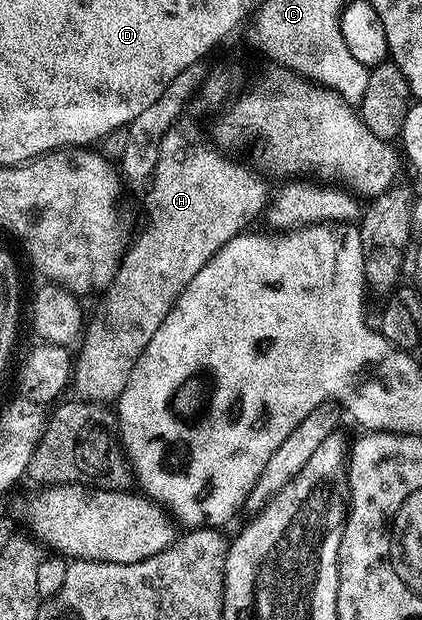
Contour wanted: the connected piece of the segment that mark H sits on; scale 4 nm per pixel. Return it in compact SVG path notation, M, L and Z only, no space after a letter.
M179 127L168 130L160 139L156 169L146 186L147 198L143 201L143 226L135 237L135 242L127 249L123 262L115 269L115 278L99 305L95 319L86 326L81 341L83 350L77 353L77 364L73 369L73 383L79 387L78 396L89 401L110 402L123 394L123 388L141 359L141 351L149 347L157 327L165 323L165 315L177 303L181 291L189 287L193 275L229 243L229 239L239 236L261 214L269 204L267 185L250 169L250 164L234 157L217 155L206 151L199 139L182 133Z

